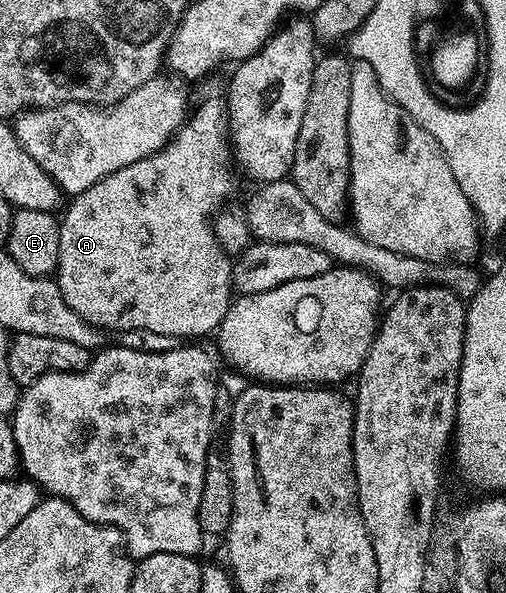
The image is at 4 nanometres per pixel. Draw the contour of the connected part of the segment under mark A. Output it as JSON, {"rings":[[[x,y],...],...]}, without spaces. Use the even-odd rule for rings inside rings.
{"rings":[[[222,97],[203,98],[199,107],[192,109],[187,115],[181,129],[173,135],[167,145],[162,146],[155,154],[145,156],[93,184],[85,192],[74,195],[70,199],[71,207],[64,209],[59,224],[59,268],[57,281],[61,288],[61,296],[65,296],[65,304],[77,312],[89,324],[99,327],[104,332],[110,330],[123,330],[122,332],[138,332],[148,330],[154,334],[164,334],[172,340],[199,340],[202,334],[214,335],[218,331],[225,312],[233,301],[233,287],[231,285],[232,259],[221,248],[212,225],[217,211],[224,205],[223,202],[235,190],[236,171],[230,170],[227,165],[232,165],[233,151],[227,124],[227,103]]]}

